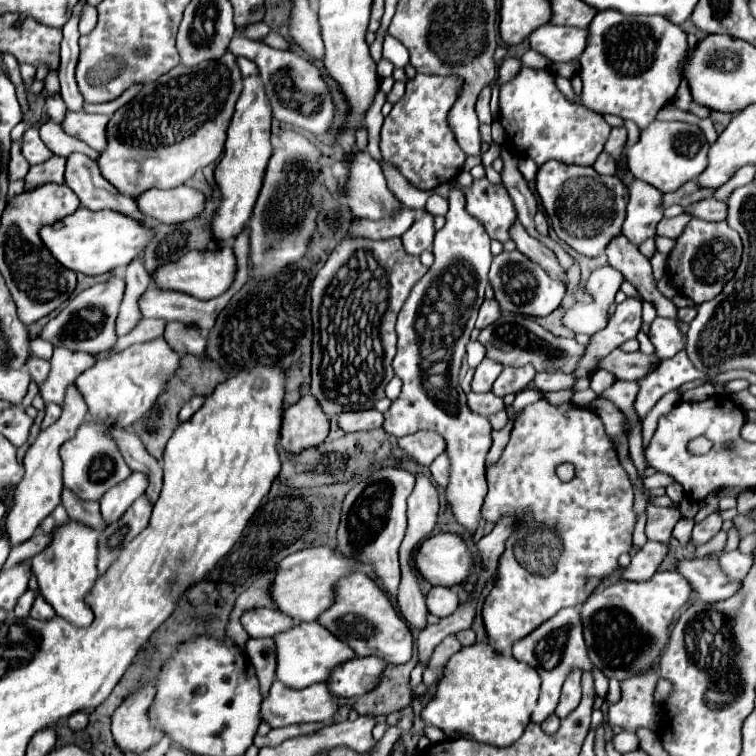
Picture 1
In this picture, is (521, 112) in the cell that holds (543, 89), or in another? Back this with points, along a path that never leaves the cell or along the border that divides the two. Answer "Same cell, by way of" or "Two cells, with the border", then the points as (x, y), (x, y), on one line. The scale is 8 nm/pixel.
Same cell, by way of (526, 104), (523, 112)

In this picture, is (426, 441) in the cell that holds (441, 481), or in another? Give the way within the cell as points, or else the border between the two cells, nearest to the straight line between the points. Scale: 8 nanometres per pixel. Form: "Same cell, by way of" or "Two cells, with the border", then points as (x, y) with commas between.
Two cells, with the border (428, 467), (433, 463), (433, 460), (436, 459), (438, 455), (441, 455), (443, 452), (445, 452)

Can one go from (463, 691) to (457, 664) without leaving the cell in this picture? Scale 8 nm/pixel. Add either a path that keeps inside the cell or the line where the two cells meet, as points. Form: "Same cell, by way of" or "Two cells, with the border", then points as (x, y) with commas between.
Same cell, by way of (463, 678)

